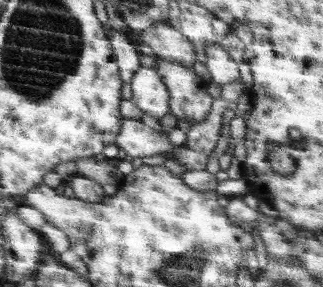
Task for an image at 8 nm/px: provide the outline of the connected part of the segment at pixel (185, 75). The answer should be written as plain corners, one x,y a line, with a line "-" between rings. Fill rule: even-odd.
152,54
156,71
168,86
169,109
174,117
180,117
190,126
196,125
210,113
212,97
206,91
206,81
197,71
176,62
168,62

